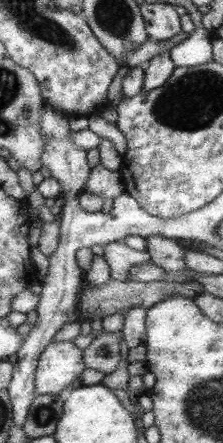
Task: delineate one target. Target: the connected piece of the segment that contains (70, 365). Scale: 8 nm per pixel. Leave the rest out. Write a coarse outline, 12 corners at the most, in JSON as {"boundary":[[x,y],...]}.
{"boundary":[[52,341],[39,355],[36,395],[61,396],[78,379],[83,350]]}

